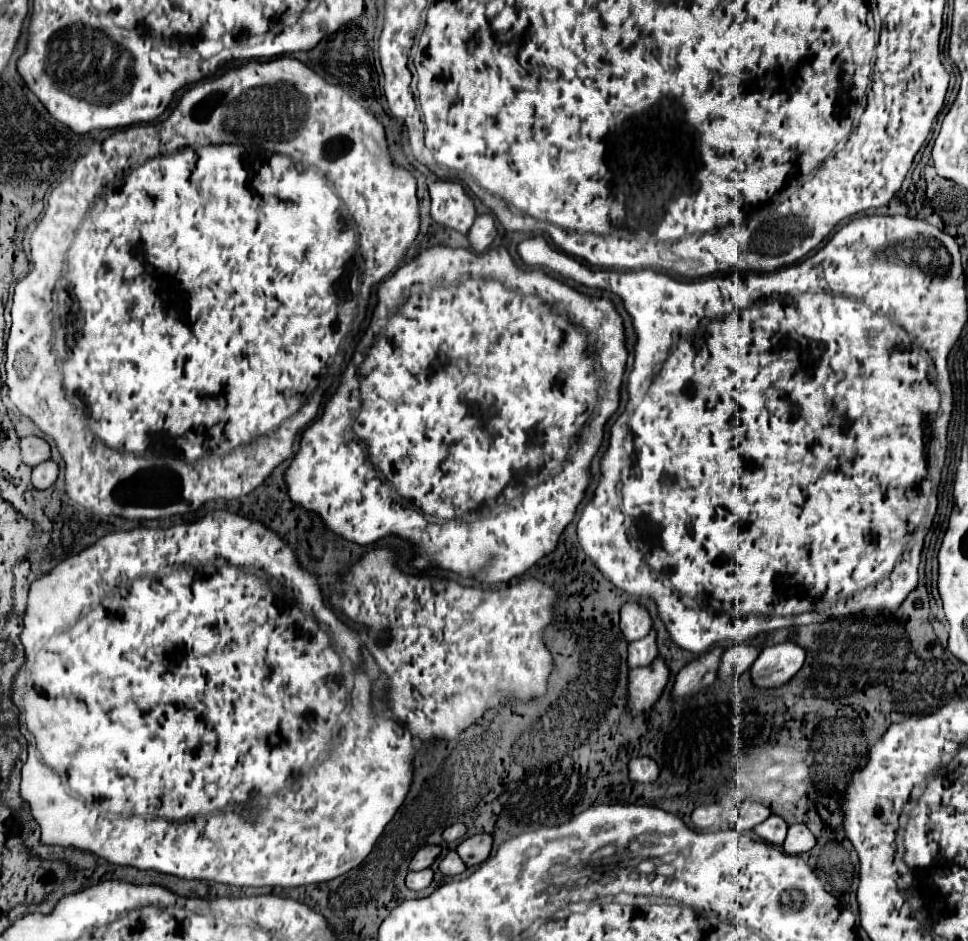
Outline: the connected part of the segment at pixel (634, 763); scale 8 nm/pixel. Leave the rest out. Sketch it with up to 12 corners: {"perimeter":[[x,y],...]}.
{"perimeter":[[635,758],[629,766],[633,782],[655,782],[659,768],[651,758]]}

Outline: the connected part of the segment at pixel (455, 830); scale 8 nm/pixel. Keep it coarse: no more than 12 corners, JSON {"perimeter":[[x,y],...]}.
{"perimeter":[[453,824],[443,832],[445,842],[463,838],[467,828]]}

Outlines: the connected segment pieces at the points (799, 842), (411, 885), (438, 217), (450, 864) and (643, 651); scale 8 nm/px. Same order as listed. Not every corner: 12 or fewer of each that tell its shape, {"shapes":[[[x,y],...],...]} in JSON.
{"shapes":[[[791,824],[783,850],[803,854],[815,846],[805,824]],[[433,870],[407,874],[409,890],[423,890],[433,880]],[[459,182],[429,186],[431,218],[467,234],[475,204]],[[449,850],[439,864],[445,876],[457,876],[465,870],[455,850]],[[655,632],[629,644],[629,668],[657,658]]]}

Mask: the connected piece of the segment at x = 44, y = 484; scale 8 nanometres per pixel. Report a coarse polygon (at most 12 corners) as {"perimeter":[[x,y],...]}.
{"perimeter":[[53,460],[33,468],[31,484],[45,490],[55,482],[57,464]]}

